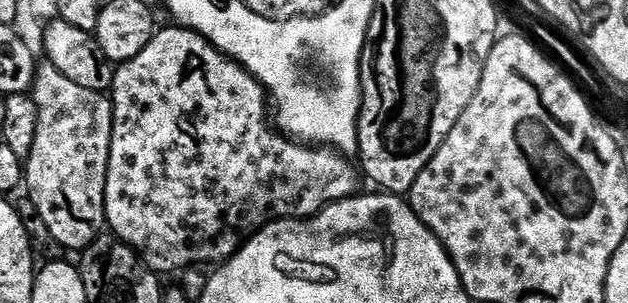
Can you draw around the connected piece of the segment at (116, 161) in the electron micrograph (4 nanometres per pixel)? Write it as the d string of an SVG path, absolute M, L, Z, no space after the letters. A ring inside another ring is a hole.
M173 25L173 26L174 26L174 27L166 27L166 28L164 28L164 29L163 29L163 31L162 31L162 28L161 28L161 29L158 29L158 30L155 30L155 33L154 33L154 36L153 36L153 37L152 37L152 41L148 41L148 45L144 45L144 49L143 49L143 50L142 50L142 51L141 51L141 52L140 52L140 53L136 53L136 57L132 57L132 58L131 58L131 59L129 59L129 61L127 61L127 63L123 63L123 64L121 64L121 66L119 66L119 67L118 67L118 68L117 68L117 70L115 70L115 72L114 72L114 86L113 86L113 88L112 88L112 102L113 102L113 105L114 105L114 124L113 124L113 125L112 125L112 145L111 145L111 146L110 146L110 156L109 156L109 157L108 157L108 177L107 177L107 178L106 178L106 227L107 227L107 228L109 228L109 230L110 230L110 231L111 231L111 232L112 232L112 234L114 234L114 235L115 235L115 236L116 236L116 238L118 238L118 239L119 239L119 240L120 240L120 241L124 241L124 242L125 242L125 243L126 243L126 244L128 244L128 246L130 246L130 248L132 248L132 249L133 249L133 251L135 251L135 253L137 253L137 255L138 255L138 256L140 256L140 258L141 258L141 259L142 259L142 261L143 261L143 263L145 263L145 264L146 264L146 266L147 266L147 267L149 267L149 268L150 268L150 270L151 270L151 271L153 271L153 272L155 272L155 273L163 273L163 272L162 272L162 271L175 271L175 273L181 273L181 272L183 272L183 271L185 271L185 270L186 270L186 268L188 268L188 267L193 267L193 266L195 266L195 265L207 265L207 264L206 264L206 263L214 263L214 264L213 264L213 265L221 265L221 264L223 264L223 263L225 263L225 262L226 262L226 260L227 260L227 259L230 259L230 258L232 258L232 256L234 256L234 254L236 254L236 253L237 253L237 251L239 251L239 249L241 249L241 247L243 247L243 246L244 246L244 245L245 245L245 244L246 244L246 240L247 240L247 239L249 239L249 238L250 238L250 236L252 236L252 235L254 235L254 234L256 234L256 232L257 232L257 231L259 231L259 229L260 229L260 228L262 228L262 227L264 227L264 226L266 226L266 224L267 224L267 223L272 223L272 222L275 222L275 221L277 221L277 220L279 220L279 219L300 219L300 220L303 220L303 221L305 221L305 220L307 220L307 219L309 219L309 218L311 218L311 217L313 217L313 216L315 216L315 215L317 215L317 214L318 214L318 212L320 212L320 211L322 211L322 210L324 210L324 208L325 208L325 207L326 207L326 206L327 206L327 205L328 205L328 204L329 204L329 203L338 203L338 202L339 202L339 201L340 201L340 200L341 200L341 199L349 199L349 198L350 198L350 196L352 196L352 195L356 195L356 194L359 194L359 191L360 191L360 187L358 187L358 175L359 175L359 172L358 172L358 171L357 171L357 170L356 170L356 167L355 167L355 171L356 171L356 172L354 172L354 167L353 167L353 165L352 165L352 164L350 164L350 163L353 163L353 162L351 162L351 160L350 160L350 159L349 159L349 158L347 158L347 156L345 156L345 155L339 155L339 154L338 154L338 152L337 152L337 151L335 151L335 150L333 150L333 149L331 149L331 148L329 148L329 147L323 147L323 146L321 146L321 145L303 145L303 144L301 144L301 143L295 143L295 142L294 142L294 141L293 141L293 140L292 140L292 139L290 139L290 138L288 138L288 137L287 137L287 136L285 136L285 135L283 135L283 134L281 134L281 133L279 133L279 132L278 132L278 131L277 131L277 130L275 130L275 128L274 128L274 127L273 127L273 126L272 126L272 123L271 123L271 120L270 120L270 123L269 123L269 121L268 121L268 120L266 120L266 103L267 103L267 107L268 107L268 96L267 96L267 94L266 94L266 88L265 88L265 87L263 87L263 86L262 86L262 84L261 84L261 83L259 83L259 82L258 82L258 80L257 80L257 79L255 79L255 78L254 78L254 76L253 76L253 75L249 75L249 74L248 74L248 73L247 73L247 72L246 72L246 71L245 71L245 69L244 69L244 68L243 68L243 67L241 67L241 66L240 66L240 64L239 64L239 63L235 63L235 62L234 62L234 60L232 60L232 59L229 59L229 58L228 58L228 57L227 57L227 56L226 56L226 55L224 55L224 54L222 54L222 52L220 52L220 51L218 51L218 50L217 50L217 49L216 49L216 48L215 48L215 47L214 47L214 46L212 46L212 44L210 44L210 43L209 43L209 41L207 41L207 40L206 40L206 38L204 38L204 37L203 37L203 35L197 35L197 34L196 34L196 33L195 33L195 31L189 31L189 30L188 30L188 28L187 28L187 27L184 27L184 26L181 26L181 25Z

